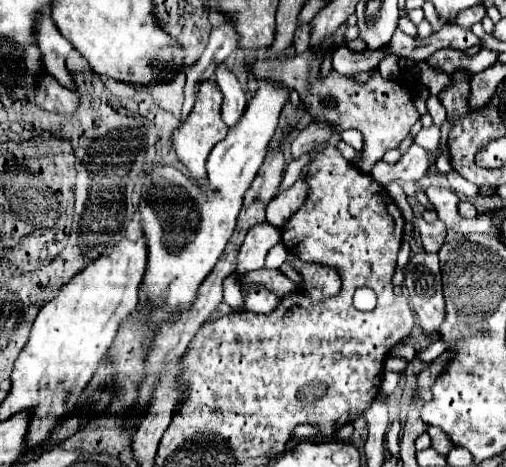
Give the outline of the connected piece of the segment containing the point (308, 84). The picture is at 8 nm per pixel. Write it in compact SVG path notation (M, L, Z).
M341 24L323 44L323 52L313 54L303 52L293 58L287 58L280 54L275 46L261 48L258 51L257 62L253 66L253 72L257 80L269 80L276 86L289 90L297 90L301 100L307 104L307 112L321 122L331 122L331 128L335 132L343 132L349 128L357 128L363 138L365 146L362 148L362 160L356 163L363 172L369 172L371 166L381 160L381 156L389 148L399 148L401 140L409 134L411 126L419 120L419 112L413 102L413 82L401 82L401 80L383 80L379 70L373 70L371 78L367 82L355 82L353 76L337 74L335 70L327 76L321 76L319 66L323 62L327 48L337 48L343 44L347 32L347 24Z

